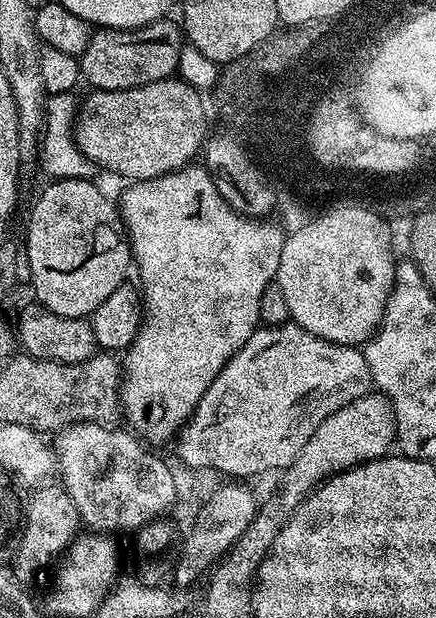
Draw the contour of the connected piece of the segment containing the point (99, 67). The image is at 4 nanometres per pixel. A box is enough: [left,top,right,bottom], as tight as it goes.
[80,19,184,91]

